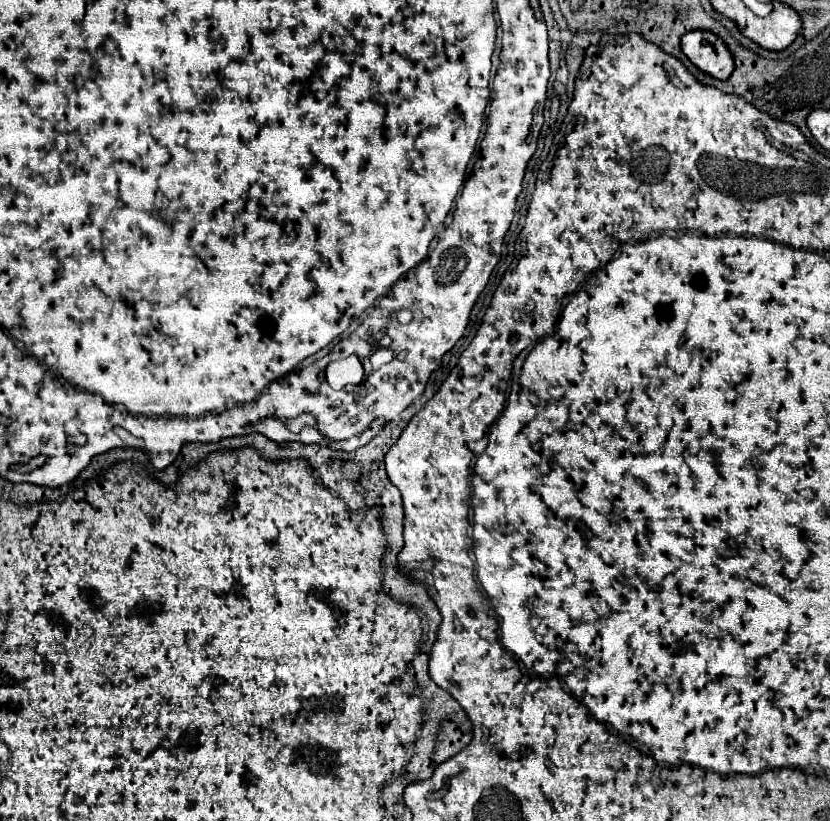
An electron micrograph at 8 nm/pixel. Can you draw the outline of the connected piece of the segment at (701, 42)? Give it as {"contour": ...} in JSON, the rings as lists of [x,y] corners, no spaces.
{"contour":[[[689,31],[681,37],[681,51],[703,73],[725,81],[733,71],[727,45],[709,31]]]}

